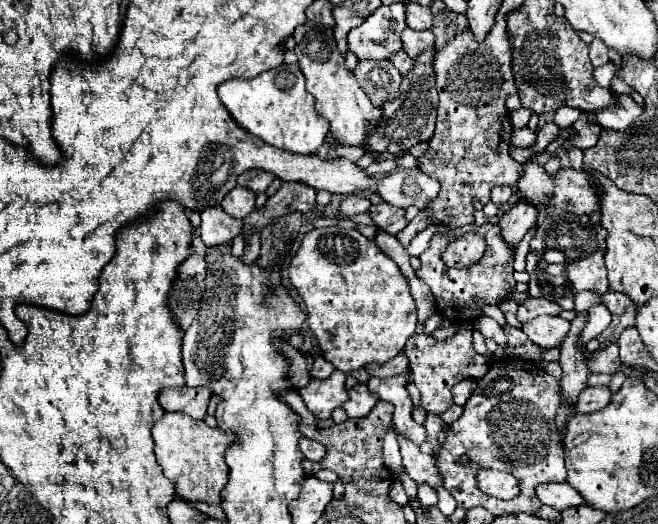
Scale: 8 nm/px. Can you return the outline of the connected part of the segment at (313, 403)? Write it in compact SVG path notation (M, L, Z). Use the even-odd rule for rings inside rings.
M334 371L328 379L310 379L306 387L298 389L300 397L316 419L328 419L332 409L340 407L348 399L344 379L346 373Z

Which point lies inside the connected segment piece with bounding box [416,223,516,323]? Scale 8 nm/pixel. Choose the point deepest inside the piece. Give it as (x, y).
(459, 293)

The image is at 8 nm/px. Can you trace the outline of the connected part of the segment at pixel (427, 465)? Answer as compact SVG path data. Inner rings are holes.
M398 439L400 453L404 461L404 471L410 475L410 479L416 481L416 485L430 485L438 489L442 485L442 475L438 475L436 459L432 455L420 453L418 445L410 443L408 439Z

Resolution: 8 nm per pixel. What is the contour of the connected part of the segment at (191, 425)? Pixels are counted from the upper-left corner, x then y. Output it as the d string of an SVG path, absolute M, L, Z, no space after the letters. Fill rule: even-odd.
M166 413L154 427L152 437L156 441L154 453L158 463L164 469L164 475L176 483L176 493L186 501L204 501L208 505L222 503L222 489L228 481L228 465L224 463L224 455L228 447L234 443L236 435L222 429L212 429L204 421L190 419L182 413Z

